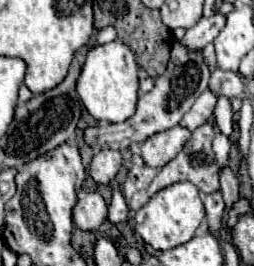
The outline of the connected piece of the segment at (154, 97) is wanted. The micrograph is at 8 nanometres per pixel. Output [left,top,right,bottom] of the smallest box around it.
[85,44,209,150]

